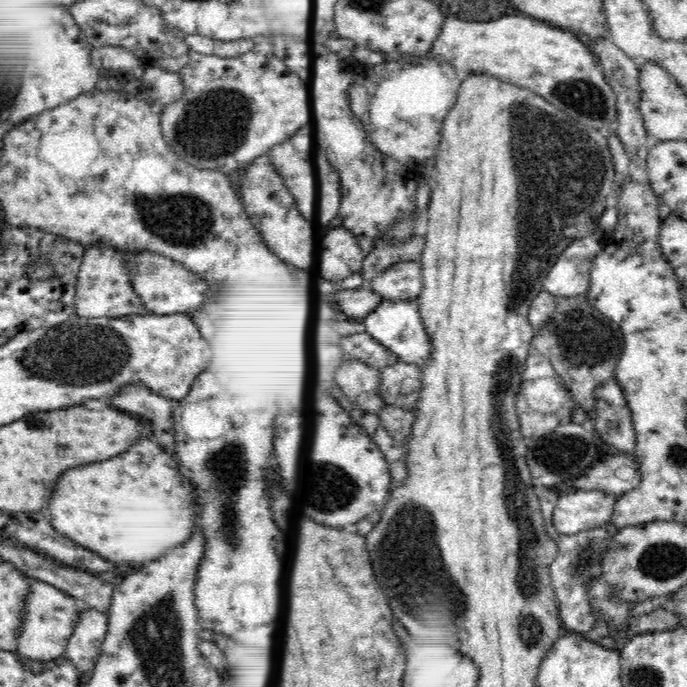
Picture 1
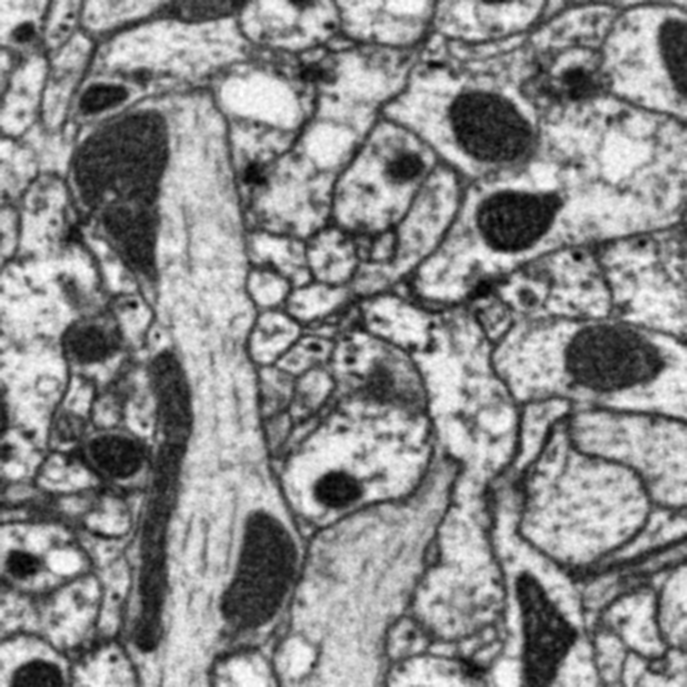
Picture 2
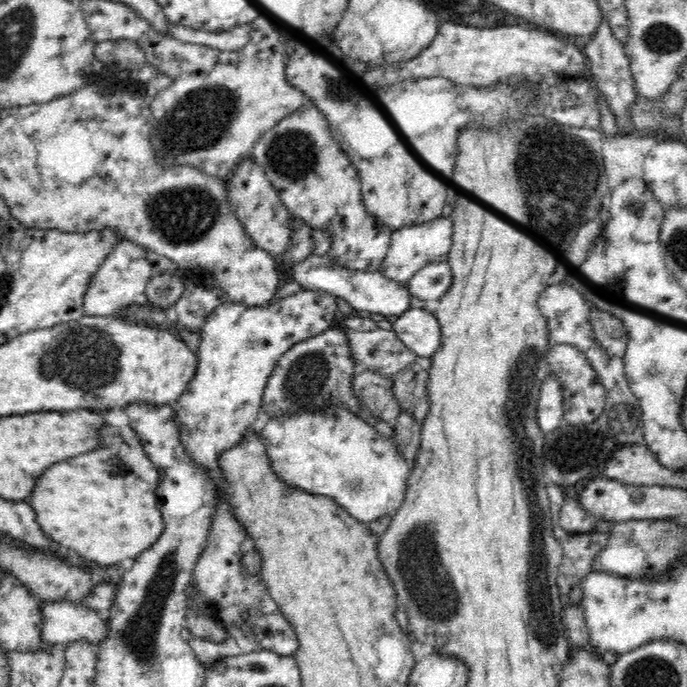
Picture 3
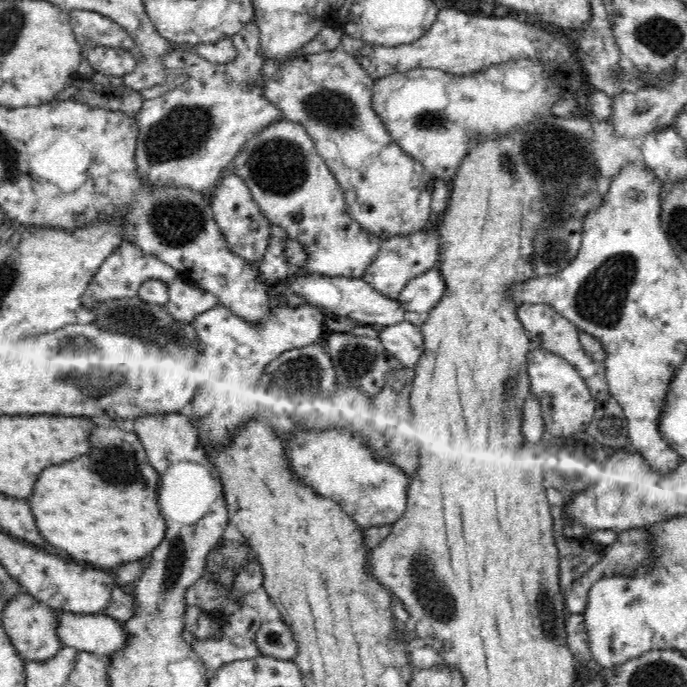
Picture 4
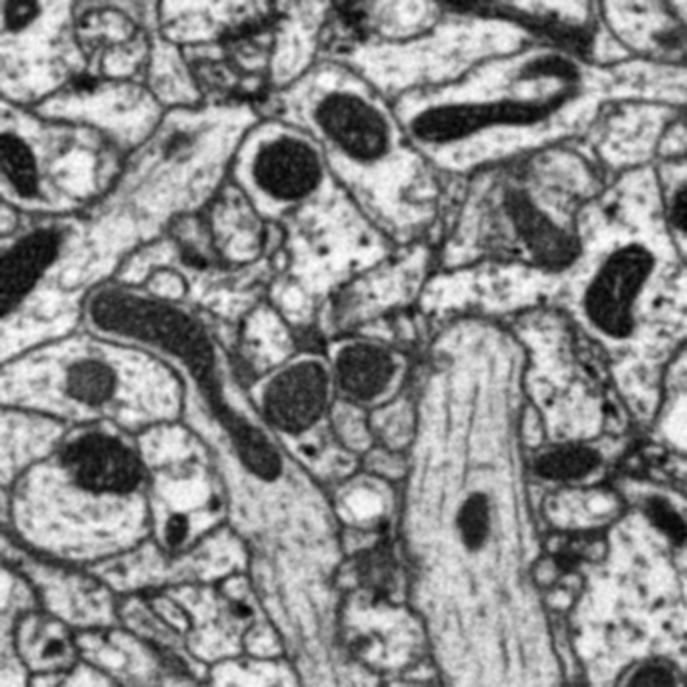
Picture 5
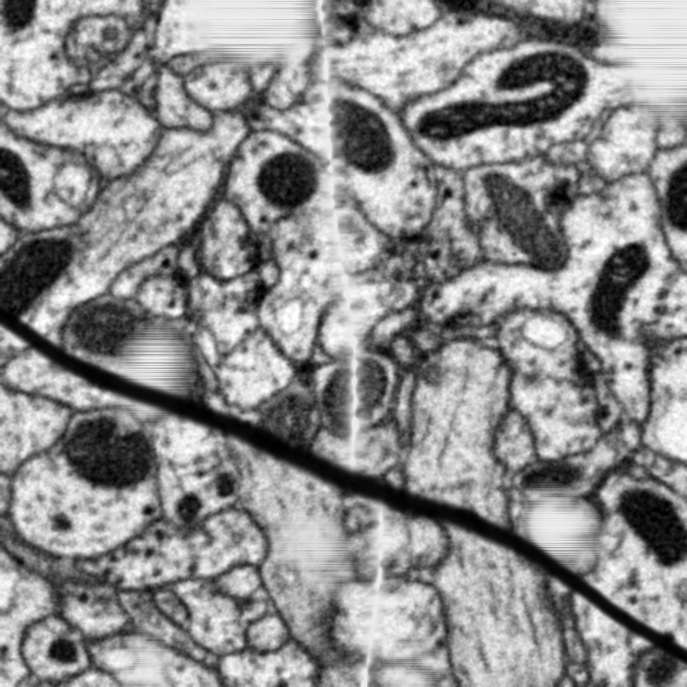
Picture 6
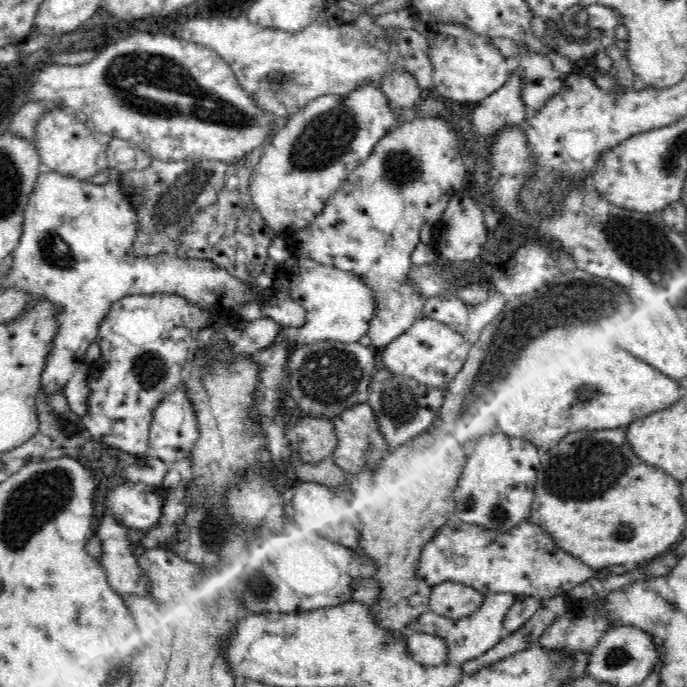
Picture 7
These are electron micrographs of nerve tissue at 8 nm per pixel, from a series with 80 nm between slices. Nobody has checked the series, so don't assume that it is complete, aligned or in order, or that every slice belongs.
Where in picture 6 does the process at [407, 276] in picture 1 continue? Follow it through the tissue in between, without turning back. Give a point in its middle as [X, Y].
[621, 287]

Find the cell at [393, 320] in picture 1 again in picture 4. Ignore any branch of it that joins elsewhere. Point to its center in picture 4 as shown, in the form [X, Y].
[405, 340]

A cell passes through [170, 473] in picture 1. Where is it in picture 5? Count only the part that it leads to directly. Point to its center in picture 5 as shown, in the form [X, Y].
[89, 501]

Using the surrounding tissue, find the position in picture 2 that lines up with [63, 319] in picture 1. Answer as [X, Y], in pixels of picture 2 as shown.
[627, 319]

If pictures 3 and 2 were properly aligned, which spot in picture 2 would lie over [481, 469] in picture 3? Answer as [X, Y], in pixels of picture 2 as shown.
[210, 476]

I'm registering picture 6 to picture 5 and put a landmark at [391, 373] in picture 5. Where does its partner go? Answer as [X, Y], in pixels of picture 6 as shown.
[382, 385]

